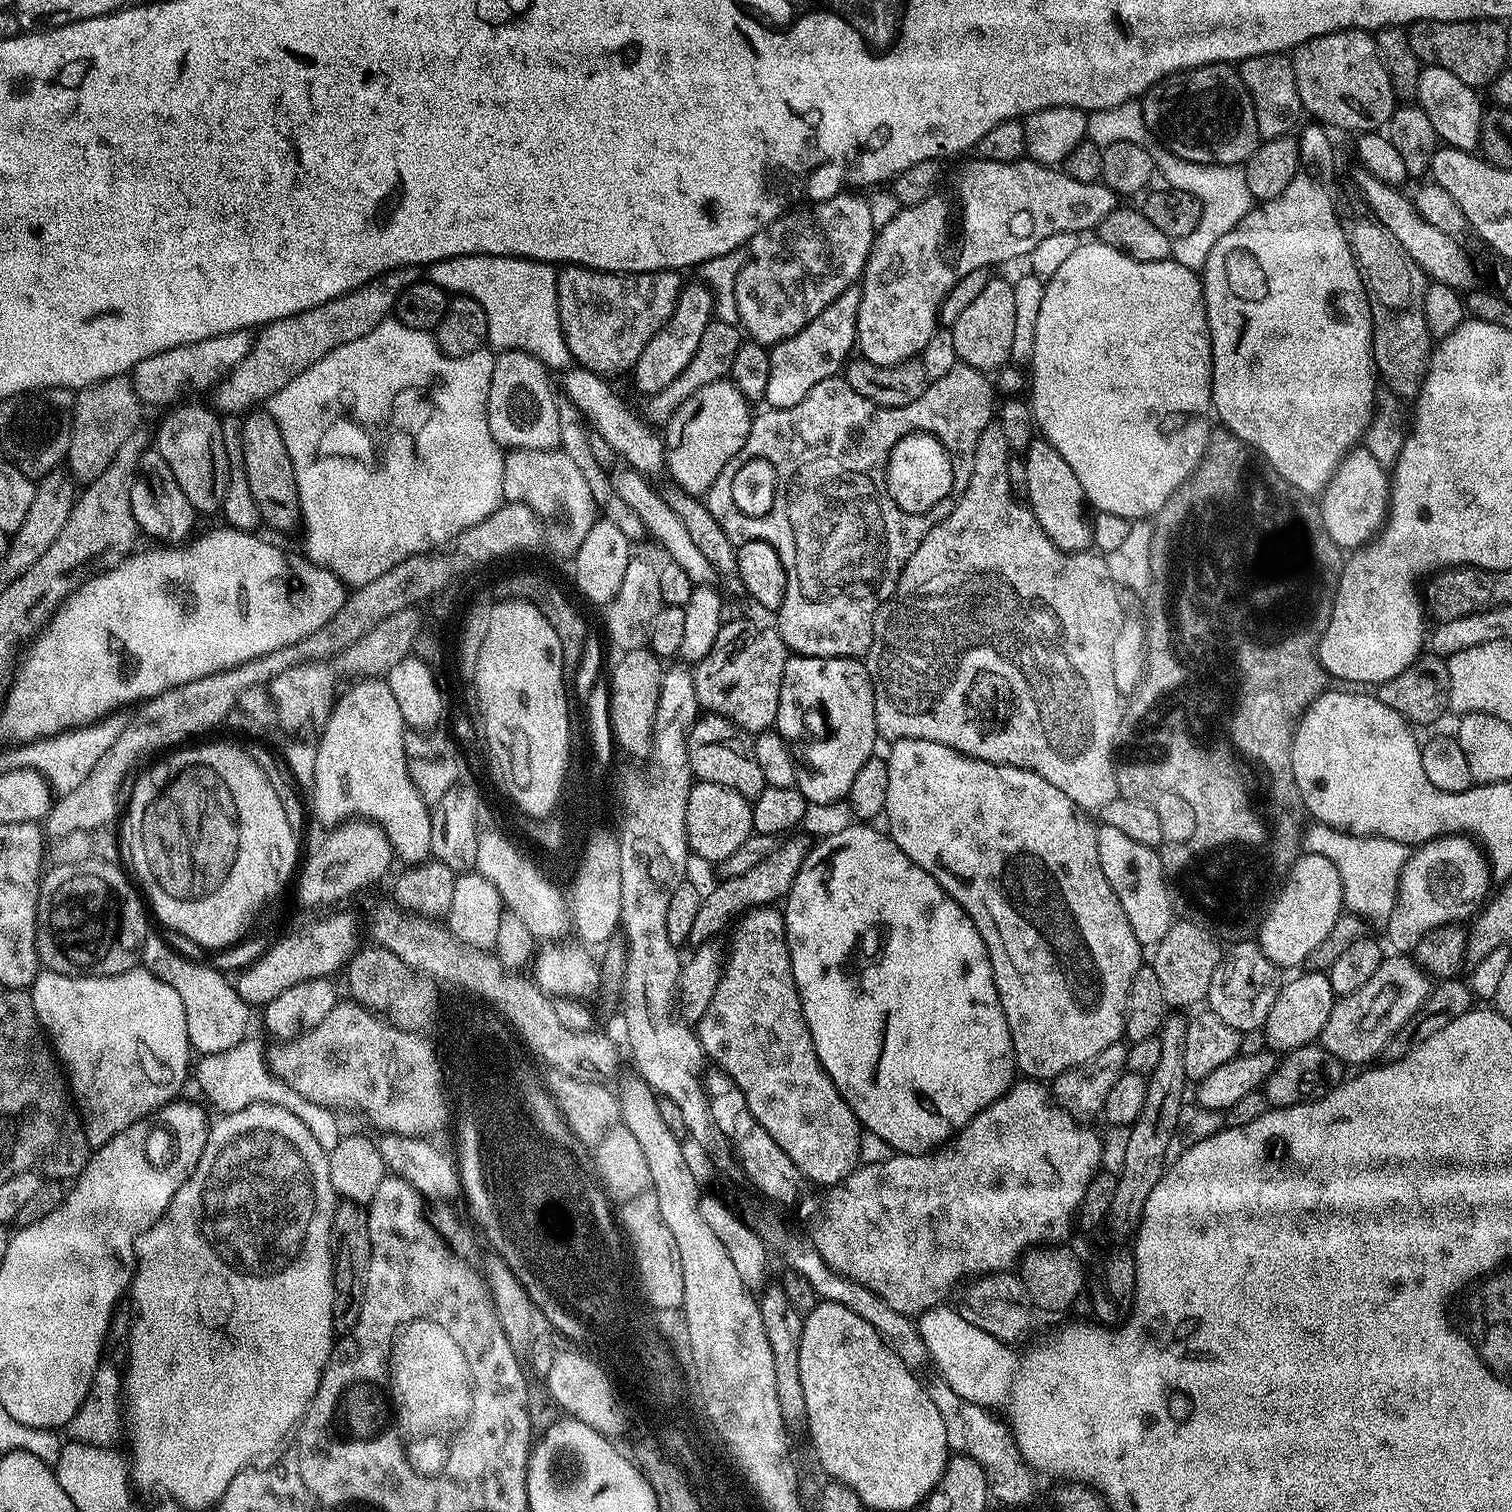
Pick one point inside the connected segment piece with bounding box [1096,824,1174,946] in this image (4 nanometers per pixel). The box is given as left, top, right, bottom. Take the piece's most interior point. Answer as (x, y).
(1135, 872)

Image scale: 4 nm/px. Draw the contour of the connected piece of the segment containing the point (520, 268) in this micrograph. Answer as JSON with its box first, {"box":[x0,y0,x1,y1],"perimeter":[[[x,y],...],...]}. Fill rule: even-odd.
{"box":[426,256,573,370],"perimeter":[[[455,256],[439,260],[426,272],[427,279],[445,292],[469,296],[484,307],[488,344],[493,349],[525,352],[538,358],[550,370],[564,370],[573,359],[560,325],[557,275],[553,265],[523,260],[520,256]]]}

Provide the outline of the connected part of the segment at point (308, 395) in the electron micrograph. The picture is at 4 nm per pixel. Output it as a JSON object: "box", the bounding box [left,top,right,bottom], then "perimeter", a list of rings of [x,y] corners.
{"box":[266,318,505,586],"perimeter":[[[389,318],[374,326],[370,334],[362,334],[362,338],[354,338],[354,342],[346,342],[346,346],[330,350],[326,358],[318,358],[310,370],[302,370],[298,378],[286,382],[282,390],[275,392],[266,401],[266,411],[272,415],[274,422],[278,422],[278,430],[282,430],[282,442],[286,442],[286,454],[290,454],[290,462],[294,466],[299,519],[302,524],[304,522],[303,555],[333,572],[345,585],[359,586],[374,582],[374,578],[386,574],[390,566],[398,566],[398,562],[407,556],[429,552],[431,548],[450,542],[450,538],[482,522],[482,518],[494,514],[494,510],[505,503],[502,490],[505,453],[490,434],[488,425],[490,374],[494,374],[495,361],[496,356],[487,347],[480,348],[474,354],[447,356],[432,332],[414,330],[400,320]]]}

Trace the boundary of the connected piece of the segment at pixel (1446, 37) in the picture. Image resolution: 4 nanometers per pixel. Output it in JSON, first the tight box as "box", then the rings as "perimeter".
{"box":[1407,20,1510,90],"perimeter":[[[1419,20],[1407,25],[1410,48],[1420,59],[1421,65],[1433,64],[1442,70],[1450,70],[1457,78],[1462,78],[1466,86],[1477,90],[1495,85],[1501,72],[1505,71],[1510,53],[1506,50],[1506,34],[1509,29],[1499,20],[1459,20],[1458,22],[1438,22]]]}

